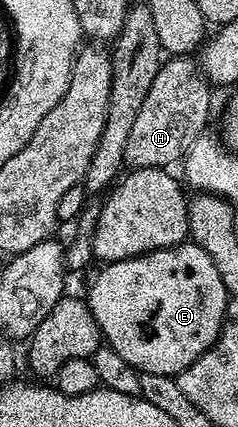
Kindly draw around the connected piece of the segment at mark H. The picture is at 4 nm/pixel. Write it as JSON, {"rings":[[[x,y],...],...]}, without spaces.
{"rings":[[[170,57],[161,64],[129,130],[125,162],[131,168],[173,168],[173,163],[181,164],[185,160],[190,146],[207,130],[212,87],[204,78],[199,64],[192,60],[190,57]]]}

